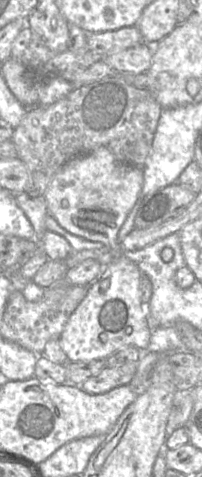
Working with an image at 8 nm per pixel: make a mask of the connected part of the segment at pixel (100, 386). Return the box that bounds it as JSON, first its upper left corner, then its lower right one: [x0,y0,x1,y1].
[80,361,138,394]

